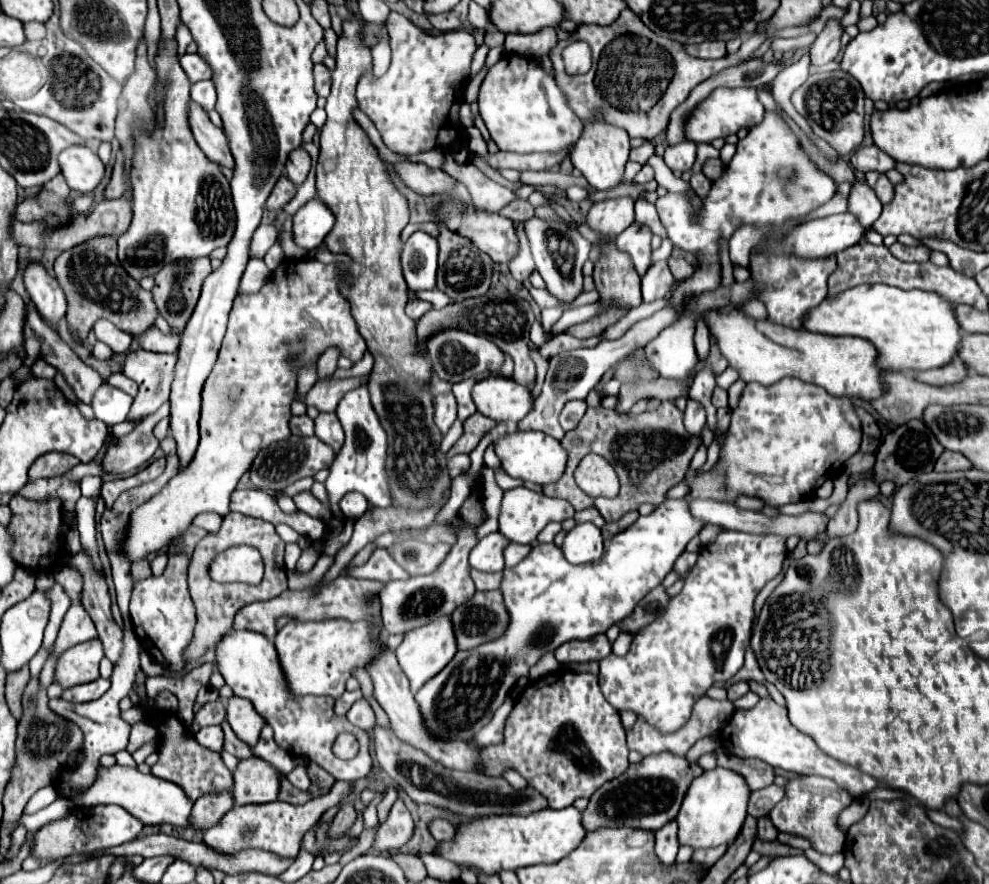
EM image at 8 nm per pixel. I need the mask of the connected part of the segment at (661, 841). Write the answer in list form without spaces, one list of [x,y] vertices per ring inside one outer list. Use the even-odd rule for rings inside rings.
[[[669,821],[667,825],[663,825],[661,829],[655,831],[655,853],[657,857],[665,863],[665,865],[673,865],[675,857],[677,857],[677,849],[679,849],[679,841],[677,841],[677,821]]]

